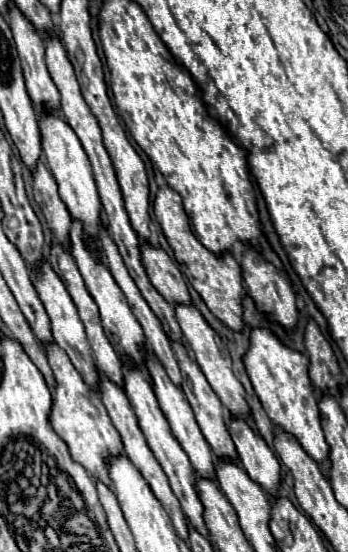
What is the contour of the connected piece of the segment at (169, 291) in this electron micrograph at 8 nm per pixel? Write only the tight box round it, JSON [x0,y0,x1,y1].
[140,240,190,304]

